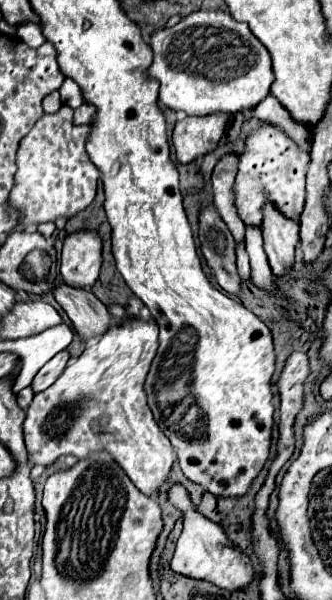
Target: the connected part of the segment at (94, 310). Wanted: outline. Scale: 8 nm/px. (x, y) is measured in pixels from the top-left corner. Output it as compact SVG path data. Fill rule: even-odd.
M61 283L55 287L53 297L63 307L63 311L73 323L73 329L83 341L95 339L109 329L111 315L91 291Z

